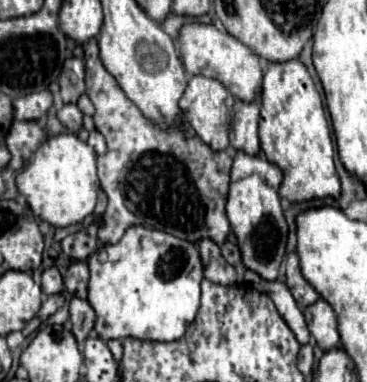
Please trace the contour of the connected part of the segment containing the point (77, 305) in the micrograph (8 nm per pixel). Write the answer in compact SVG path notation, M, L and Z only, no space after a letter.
M74 297L70 301L70 321L74 325L72 333L74 333L76 341L78 341L78 345L84 345L88 333L94 329L94 321L96 321L94 309L90 307L90 303L86 299Z

